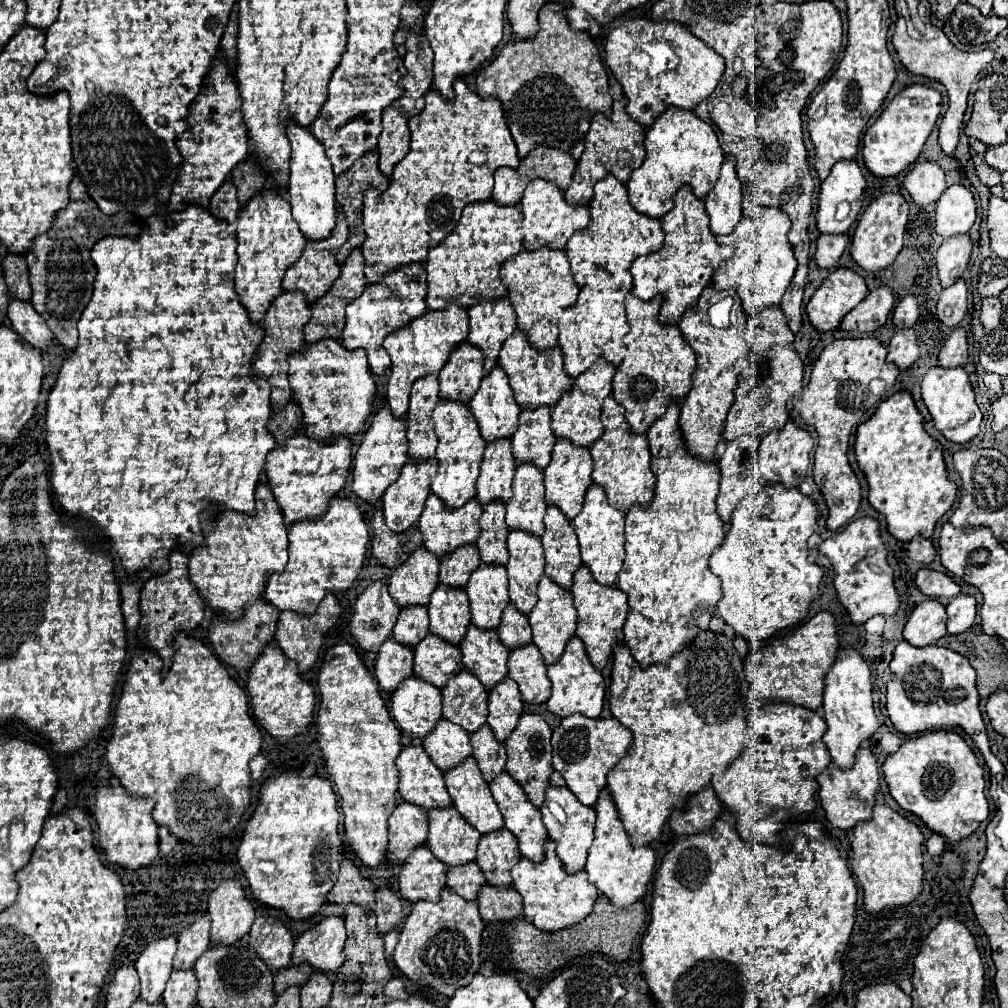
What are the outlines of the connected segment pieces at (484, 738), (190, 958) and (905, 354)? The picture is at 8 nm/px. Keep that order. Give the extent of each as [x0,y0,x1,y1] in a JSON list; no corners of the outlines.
[[471,723,505,783],[173,913,211,969],[887,329,919,369]]

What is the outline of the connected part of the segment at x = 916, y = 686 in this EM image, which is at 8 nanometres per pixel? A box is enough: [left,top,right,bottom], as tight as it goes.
[887,641,1005,779]

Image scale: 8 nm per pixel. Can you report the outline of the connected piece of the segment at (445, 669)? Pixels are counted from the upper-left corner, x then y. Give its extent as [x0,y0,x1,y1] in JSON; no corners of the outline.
[413,633,463,687]

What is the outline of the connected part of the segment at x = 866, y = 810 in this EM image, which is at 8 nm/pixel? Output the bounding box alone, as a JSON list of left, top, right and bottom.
[817,749,879,831]

